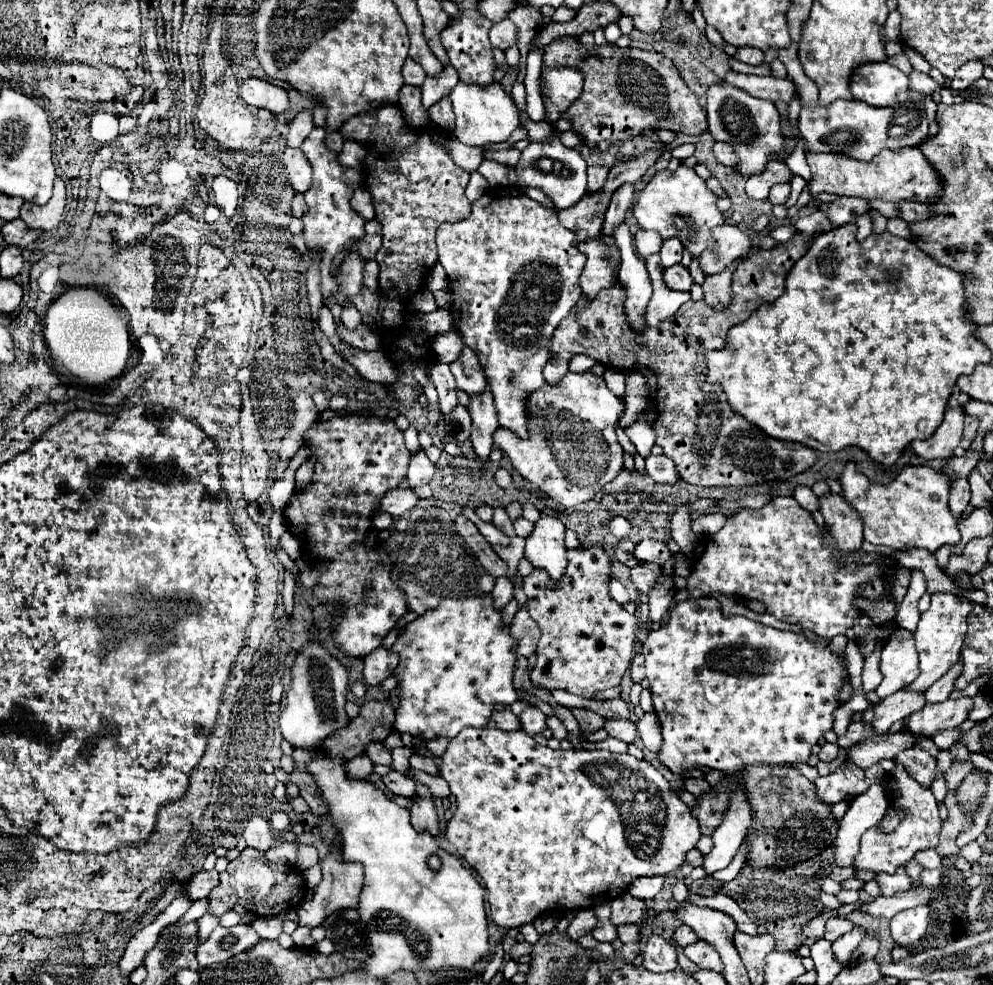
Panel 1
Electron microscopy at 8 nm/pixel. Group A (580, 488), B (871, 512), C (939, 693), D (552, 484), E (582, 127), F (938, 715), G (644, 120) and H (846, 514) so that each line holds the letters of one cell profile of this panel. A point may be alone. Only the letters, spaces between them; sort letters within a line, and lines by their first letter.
A D
B
C
E G
F
H

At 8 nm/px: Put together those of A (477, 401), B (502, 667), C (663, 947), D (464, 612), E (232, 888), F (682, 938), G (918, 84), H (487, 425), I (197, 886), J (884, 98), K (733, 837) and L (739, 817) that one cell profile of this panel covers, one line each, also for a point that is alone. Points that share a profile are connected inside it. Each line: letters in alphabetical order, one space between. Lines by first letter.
A H
B D
C
E
F
G
I
J
K L

